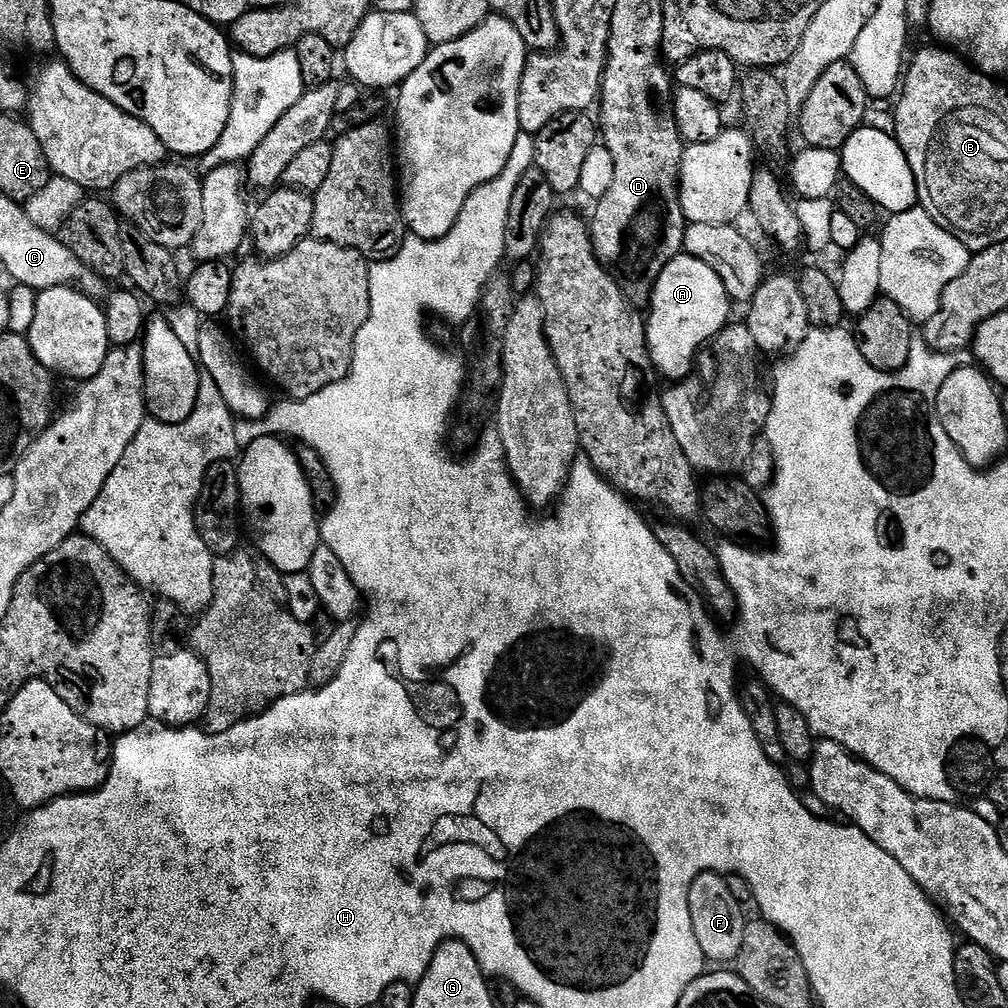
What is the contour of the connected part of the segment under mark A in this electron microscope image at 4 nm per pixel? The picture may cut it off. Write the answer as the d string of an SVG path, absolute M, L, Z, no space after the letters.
M675 256L662 270L652 289L652 303L646 312L648 349L659 375L688 378L693 375L692 363L704 343L715 341L718 333L728 327L733 301L728 298L722 278L698 258Z

